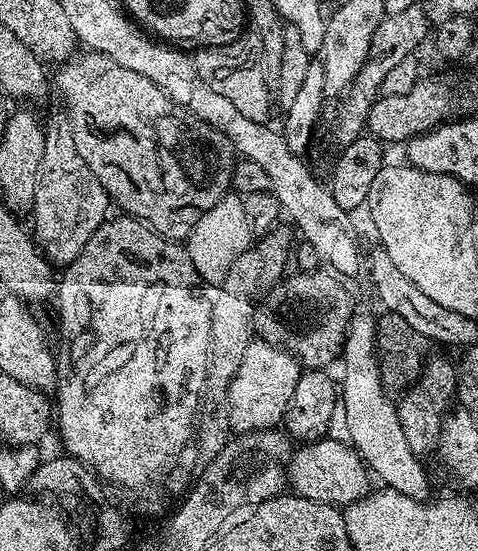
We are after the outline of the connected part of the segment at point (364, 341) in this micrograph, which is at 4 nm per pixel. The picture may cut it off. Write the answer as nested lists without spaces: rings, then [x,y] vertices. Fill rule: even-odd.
[[[354,313],[349,319],[349,328],[345,331],[345,348],[343,362],[345,367],[339,374],[339,399],[347,406],[347,421],[350,432],[351,446],[356,450],[358,457],[374,475],[382,478],[388,489],[399,492],[403,496],[411,496],[417,502],[424,502],[430,497],[429,478],[421,467],[422,459],[411,452],[411,444],[403,437],[403,424],[399,424],[396,405],[391,401],[390,395],[385,393],[381,383],[381,373],[377,367],[377,318],[369,314]]]

